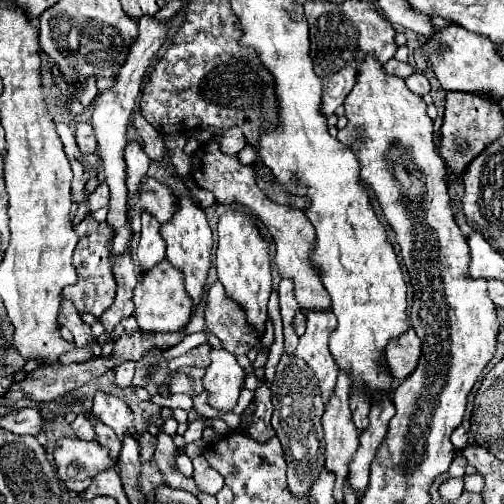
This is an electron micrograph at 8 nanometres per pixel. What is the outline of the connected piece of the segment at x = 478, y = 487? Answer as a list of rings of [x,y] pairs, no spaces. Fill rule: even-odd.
[[[479,473],[473,475],[465,475],[463,480],[464,490],[468,492],[480,493],[485,485],[485,480]]]

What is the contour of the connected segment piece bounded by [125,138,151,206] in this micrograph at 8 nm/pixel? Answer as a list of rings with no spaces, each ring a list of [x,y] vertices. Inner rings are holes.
[[[133,138],[125,148],[125,162],[127,162],[127,188],[129,188],[129,206],[133,206],[133,196],[137,194],[139,182],[149,168],[149,156],[143,152],[141,140]]]

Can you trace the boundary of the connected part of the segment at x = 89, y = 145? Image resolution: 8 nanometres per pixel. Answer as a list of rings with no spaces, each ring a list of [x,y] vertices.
[[[81,122],[77,124],[77,132],[75,132],[75,140],[81,152],[95,152],[97,150],[97,140],[93,136],[93,126],[91,122]]]

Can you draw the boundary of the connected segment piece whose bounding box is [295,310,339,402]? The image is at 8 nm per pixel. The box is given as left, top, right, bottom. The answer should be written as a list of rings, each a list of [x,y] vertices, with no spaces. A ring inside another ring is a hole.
[[[305,310],[305,316],[307,316],[307,330],[299,338],[295,356],[305,360],[313,368],[315,376],[319,378],[321,396],[327,402],[335,388],[335,378],[339,370],[335,368],[335,360],[331,360],[331,352],[327,352],[327,340],[337,320],[331,310]]]

